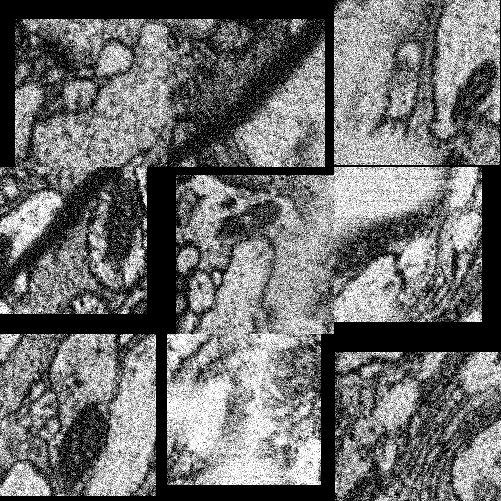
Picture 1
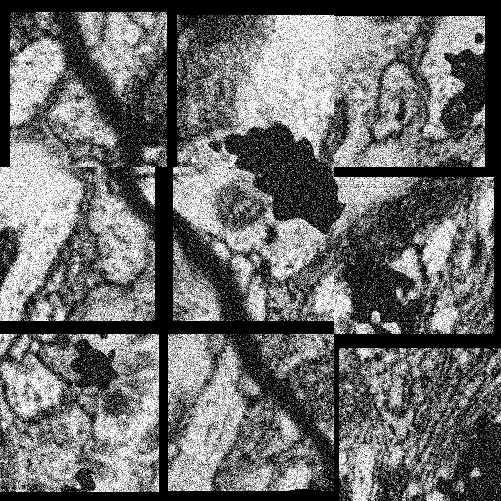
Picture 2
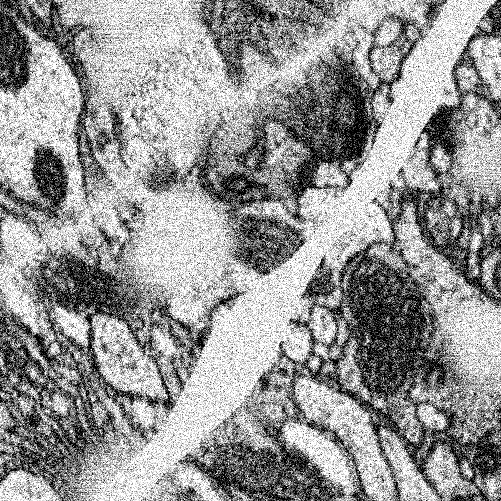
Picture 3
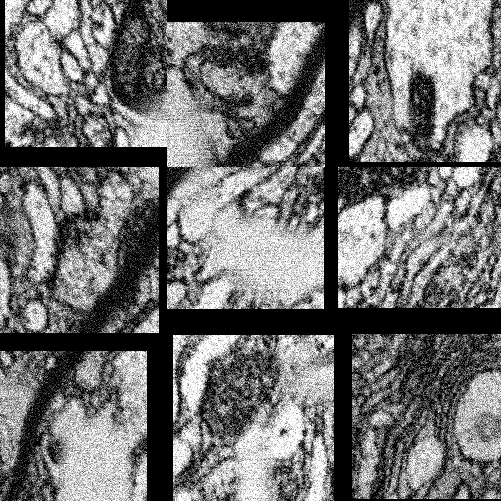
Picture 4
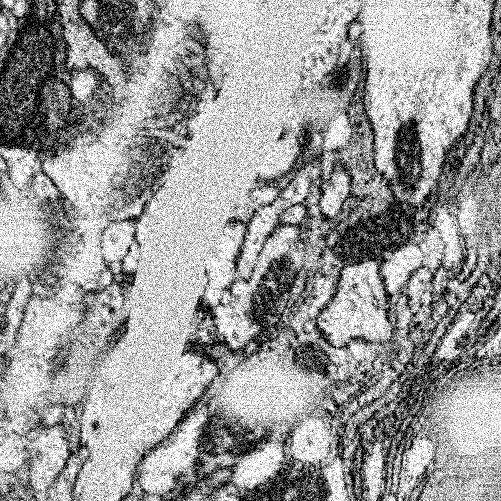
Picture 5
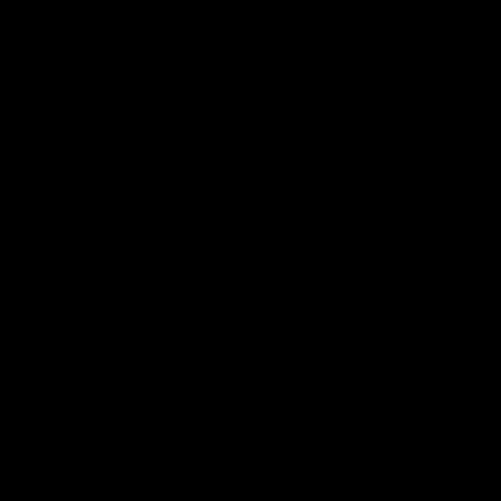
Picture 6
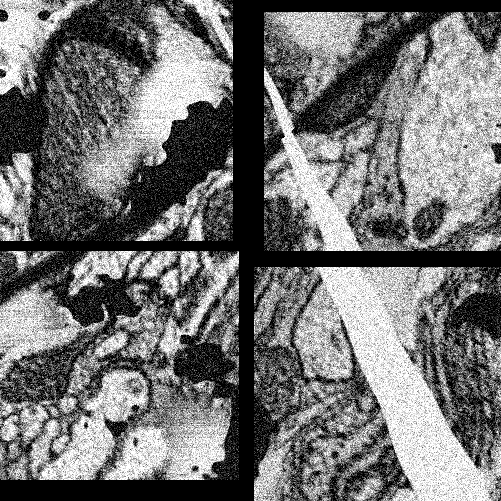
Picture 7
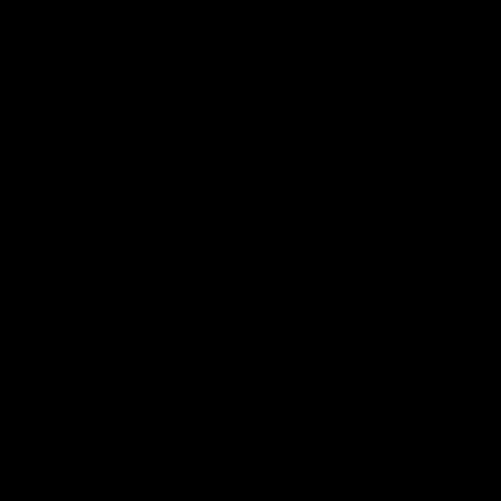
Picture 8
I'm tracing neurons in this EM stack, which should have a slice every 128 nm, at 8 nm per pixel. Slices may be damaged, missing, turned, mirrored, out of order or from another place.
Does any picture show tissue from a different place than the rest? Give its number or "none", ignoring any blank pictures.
none

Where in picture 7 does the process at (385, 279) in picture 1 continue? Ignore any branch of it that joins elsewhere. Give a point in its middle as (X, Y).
(319, 335)

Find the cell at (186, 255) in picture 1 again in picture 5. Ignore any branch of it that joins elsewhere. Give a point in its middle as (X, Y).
(118, 236)

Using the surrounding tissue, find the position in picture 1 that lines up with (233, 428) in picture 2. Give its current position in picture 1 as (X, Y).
(138, 477)

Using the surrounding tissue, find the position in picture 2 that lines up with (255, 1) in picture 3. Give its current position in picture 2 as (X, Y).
(238, 22)

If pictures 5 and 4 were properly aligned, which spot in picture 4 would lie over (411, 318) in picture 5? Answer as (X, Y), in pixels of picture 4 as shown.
(400, 277)

